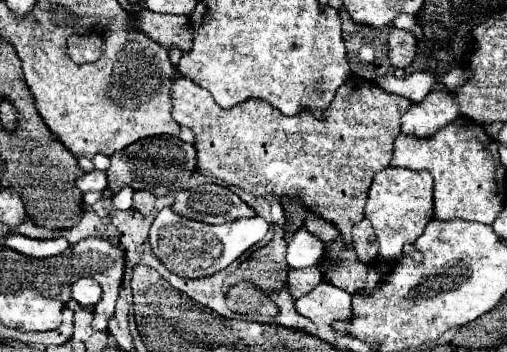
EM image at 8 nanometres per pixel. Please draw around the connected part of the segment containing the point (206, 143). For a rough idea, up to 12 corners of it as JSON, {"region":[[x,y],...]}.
{"region":[[175,65],[197,169],[299,195],[353,243],[411,101],[351,75],[324,111],[221,109]]}

